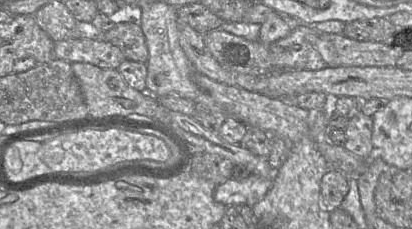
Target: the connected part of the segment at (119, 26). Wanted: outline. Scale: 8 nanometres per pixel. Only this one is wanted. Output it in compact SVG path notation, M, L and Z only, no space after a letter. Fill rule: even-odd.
M115 19L114 27L104 33L103 40L118 47L126 60L147 62L149 52L140 23Z

